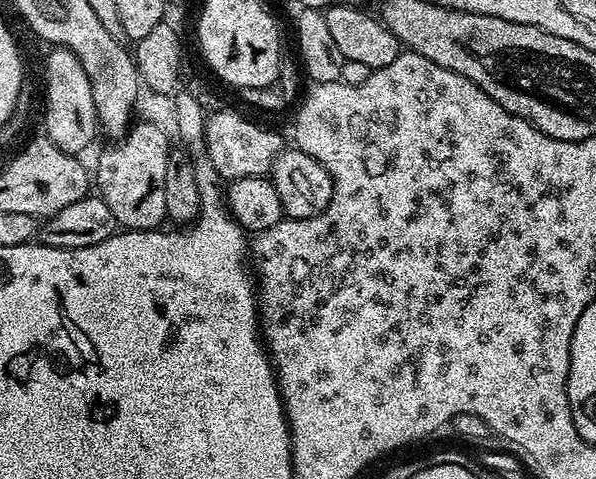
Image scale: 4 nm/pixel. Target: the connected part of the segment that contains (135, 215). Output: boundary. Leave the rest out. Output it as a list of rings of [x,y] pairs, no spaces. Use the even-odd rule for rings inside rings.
[[[134,122],[129,130],[116,140],[101,156],[97,159],[97,171],[95,167],[95,187],[99,192],[101,199],[107,201],[107,209],[115,217],[115,221],[124,230],[144,231],[153,233],[158,230],[161,222],[166,222],[167,200],[163,193],[163,177],[167,177],[167,161],[171,144],[165,136],[165,131],[161,127],[156,127],[153,123]]]

